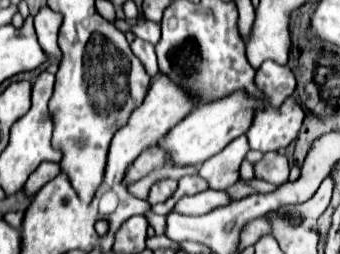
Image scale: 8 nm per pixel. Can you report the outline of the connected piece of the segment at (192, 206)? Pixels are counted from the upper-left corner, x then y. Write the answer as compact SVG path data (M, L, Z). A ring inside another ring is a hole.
M204 190L192 196L182 196L172 212L178 214L206 214L218 206L226 206L230 202L230 194L226 190Z

